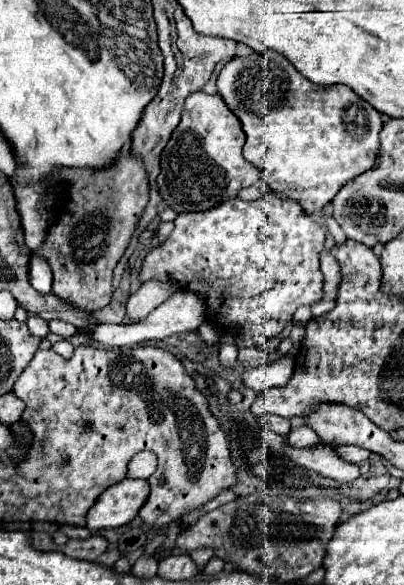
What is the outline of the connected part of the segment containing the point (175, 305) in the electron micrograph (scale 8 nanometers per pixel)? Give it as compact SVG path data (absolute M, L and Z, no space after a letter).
M176 291L170 299L166 299L160 307L156 307L146 319L140 319L136 323L128 323L128 325L98 325L92 335L98 343L104 343L108 347L132 347L140 341L148 341L148 339L166 339L174 333L182 333L182 331L192 331L198 329L200 323L206 319L208 315L208 307L202 299L202 295L196 295L192 291Z

